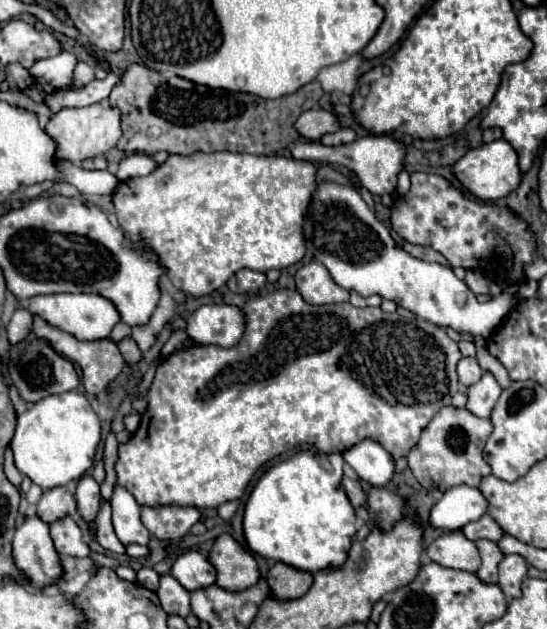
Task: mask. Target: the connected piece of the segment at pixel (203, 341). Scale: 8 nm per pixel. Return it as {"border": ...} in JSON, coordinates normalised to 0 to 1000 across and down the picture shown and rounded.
{"border":[[[369,485],[340,507],[340,529],[366,548],[428,552],[450,523],[450,501],[431,485]]]}

